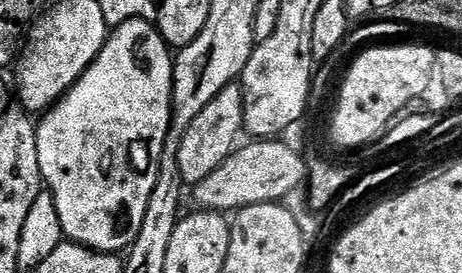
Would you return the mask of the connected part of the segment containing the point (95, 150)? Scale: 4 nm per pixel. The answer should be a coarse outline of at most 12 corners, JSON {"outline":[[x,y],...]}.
{"outline":[[152,21],[111,30],[36,123],[61,233],[143,228],[173,121]]}

